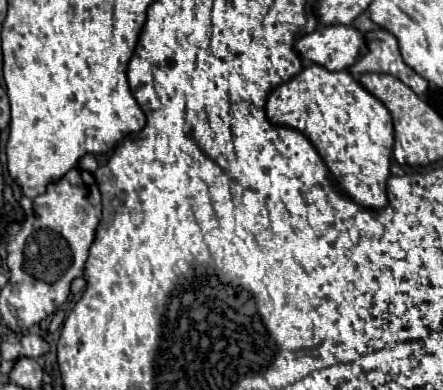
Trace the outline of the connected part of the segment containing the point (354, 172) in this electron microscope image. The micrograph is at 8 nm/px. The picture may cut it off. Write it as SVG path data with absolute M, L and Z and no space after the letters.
M310 64L270 92L266 114L272 124L290 126L312 142L328 168L330 180L352 202L374 210L388 206L386 180L390 176L394 146L392 116L352 72L330 72L320 64Z

